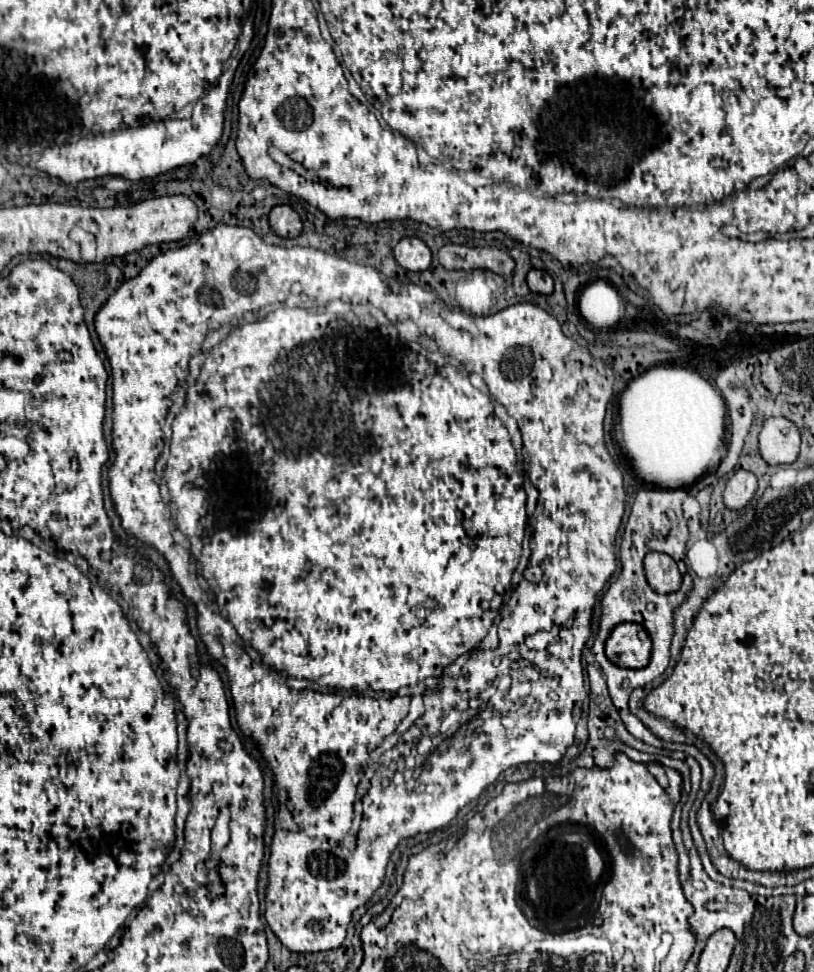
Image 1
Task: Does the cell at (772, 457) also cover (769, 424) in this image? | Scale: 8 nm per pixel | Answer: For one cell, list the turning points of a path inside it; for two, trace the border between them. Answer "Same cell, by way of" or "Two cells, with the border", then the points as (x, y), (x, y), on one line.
Same cell, by way of (771, 441)

